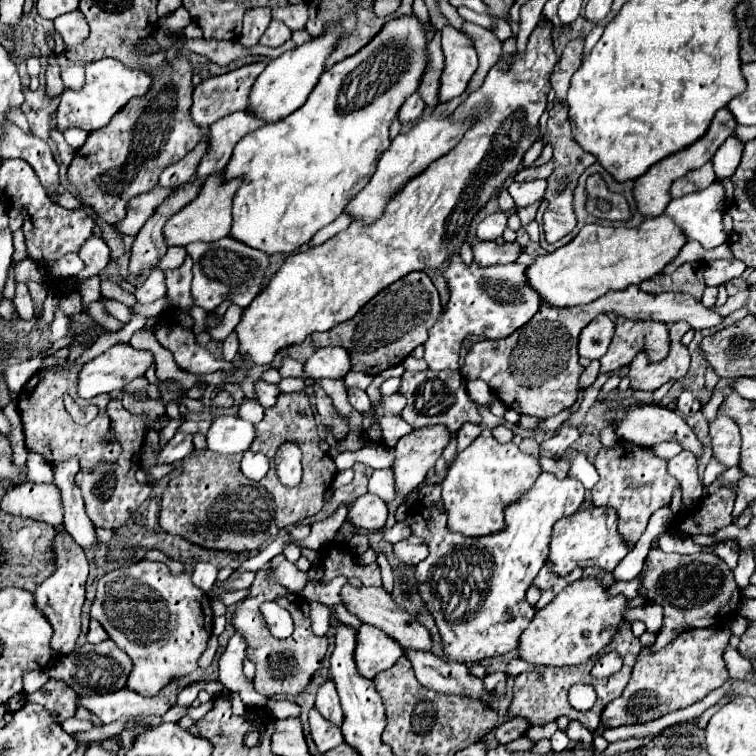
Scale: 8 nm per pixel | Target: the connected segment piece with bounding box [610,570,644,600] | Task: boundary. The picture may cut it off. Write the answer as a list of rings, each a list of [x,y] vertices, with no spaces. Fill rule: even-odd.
[[[644,570],[636,576],[636,580],[628,580],[628,582],[616,582],[616,584],[612,584],[610,586],[610,594],[624,594],[626,598],[636,598],[638,596],[638,590],[640,590],[640,586],[642,586],[642,578],[644,576]]]

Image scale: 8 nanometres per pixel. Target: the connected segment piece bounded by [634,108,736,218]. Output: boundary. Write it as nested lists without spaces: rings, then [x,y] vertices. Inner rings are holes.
[[[720,108],[720,110],[716,112],[716,116],[714,116],[714,120],[712,120],[712,124],[710,124],[710,128],[708,128],[708,132],[706,132],[700,140],[696,140],[694,144],[690,144],[690,146],[684,148],[684,150],[678,150],[678,152],[672,154],[670,158],[664,158],[664,160],[660,160],[660,162],[656,162],[646,174],[642,174],[640,178],[636,178],[634,198],[636,198],[636,202],[638,202],[638,210],[640,210],[646,218],[650,218],[650,216],[660,216],[660,214],[664,212],[666,204],[672,200],[672,198],[670,198],[670,184],[672,184],[676,178],[684,176],[688,170],[694,170],[694,168],[700,168],[702,164],[706,164],[706,162],[716,154],[716,150],[722,146],[722,142],[730,136],[730,132],[734,132],[734,128],[736,128],[736,120],[734,120],[734,116],[730,116],[730,110],[728,110],[728,108]]]

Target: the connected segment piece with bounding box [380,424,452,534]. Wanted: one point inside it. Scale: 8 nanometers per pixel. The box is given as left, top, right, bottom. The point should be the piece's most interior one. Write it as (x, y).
(415, 454)

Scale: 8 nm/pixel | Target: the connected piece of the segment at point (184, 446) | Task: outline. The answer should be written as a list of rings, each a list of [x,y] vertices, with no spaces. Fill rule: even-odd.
[[[176,432],[174,438],[166,444],[166,448],[158,454],[158,464],[172,464],[172,462],[176,462],[176,460],[182,460],[182,458],[188,456],[192,450],[194,450],[192,434]]]

